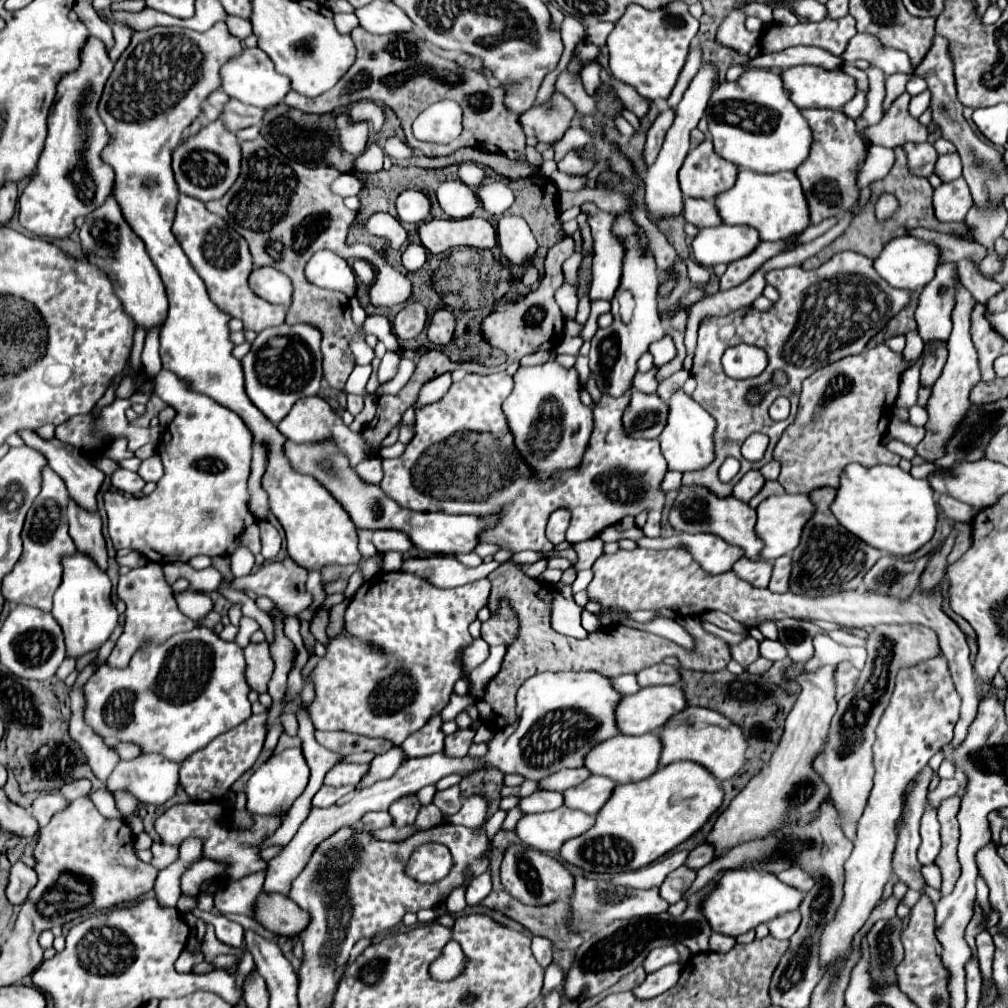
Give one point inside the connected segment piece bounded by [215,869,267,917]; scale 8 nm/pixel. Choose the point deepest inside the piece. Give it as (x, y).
(238, 896)

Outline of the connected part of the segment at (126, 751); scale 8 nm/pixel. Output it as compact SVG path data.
M119 743L114 747L120 759L131 760L138 757L141 753L140 747L133 743Z

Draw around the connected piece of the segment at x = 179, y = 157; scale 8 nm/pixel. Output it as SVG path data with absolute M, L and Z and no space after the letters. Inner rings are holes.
M217 119L205 125L197 135L189 137L173 151L173 173L177 187L183 195L195 197L199 201L219 199L235 183L235 177L239 175L239 161L241 161L241 151L237 137L229 133Z

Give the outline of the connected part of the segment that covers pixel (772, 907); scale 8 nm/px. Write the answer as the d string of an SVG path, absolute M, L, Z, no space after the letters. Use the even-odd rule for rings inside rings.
M755 869L749 871L725 871L707 895L701 899L701 913L711 925L713 931L737 937L755 929L759 923L767 923L779 913L787 913L799 907L803 893L781 883L773 873L759 873Z

